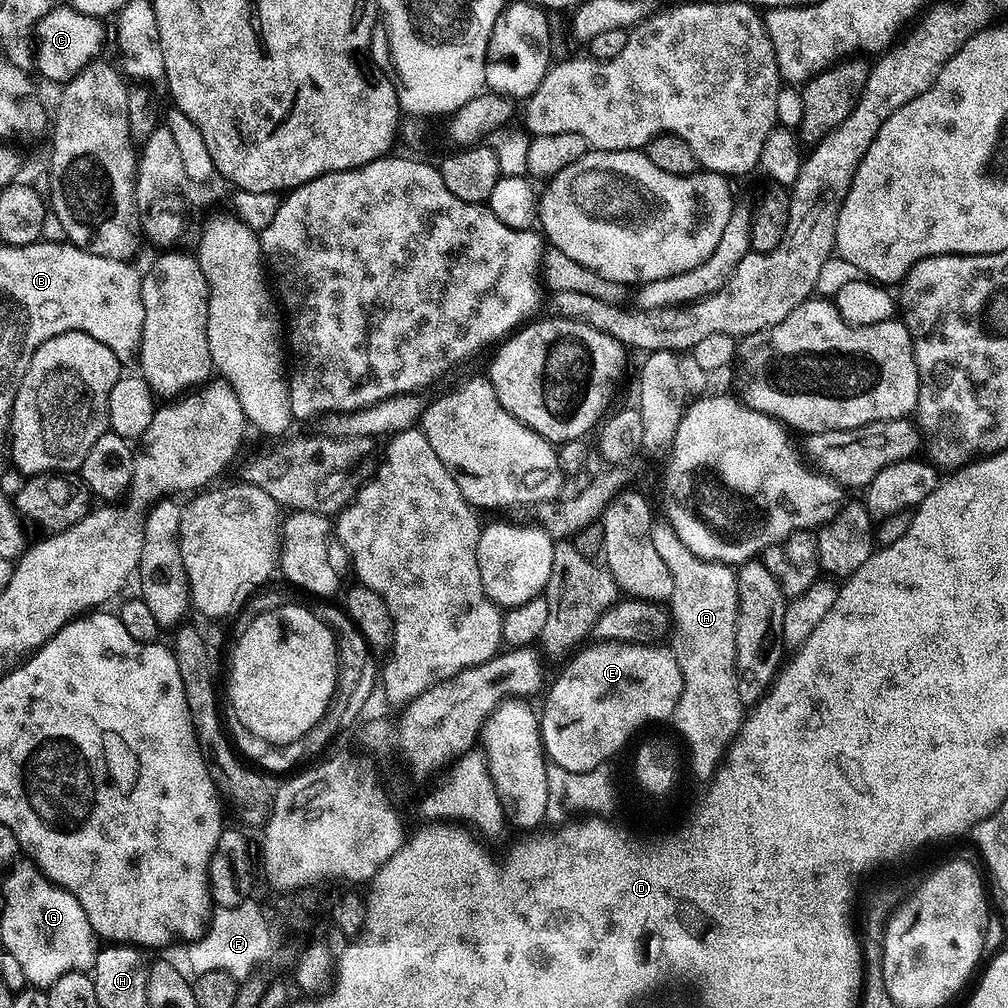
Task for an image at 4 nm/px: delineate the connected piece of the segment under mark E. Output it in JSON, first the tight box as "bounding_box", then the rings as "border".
{"bounding_box":[539,642,682,773],"border":[[[631,642],[611,643],[589,643],[581,647],[575,653],[577,656],[565,666],[564,673],[553,682],[552,689],[544,700],[544,709],[539,709],[540,740],[544,744],[547,759],[564,772],[595,773],[601,766],[608,764],[607,760],[615,752],[623,750],[624,743],[643,724],[648,724],[651,720],[671,721],[682,694],[682,670],[671,647]]]}

